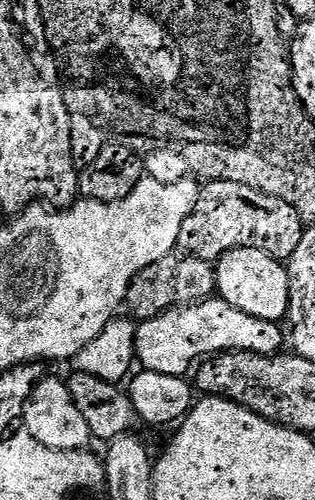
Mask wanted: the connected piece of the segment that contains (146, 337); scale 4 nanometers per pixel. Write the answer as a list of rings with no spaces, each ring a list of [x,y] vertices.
[[[212,296],[205,302],[172,308],[155,318],[140,321],[136,332],[135,357],[144,371],[182,378],[190,375],[196,363],[208,356],[233,350],[244,350],[250,354],[280,353],[284,349],[283,328],[277,322],[257,320],[257,316],[249,316],[222,298]]]

